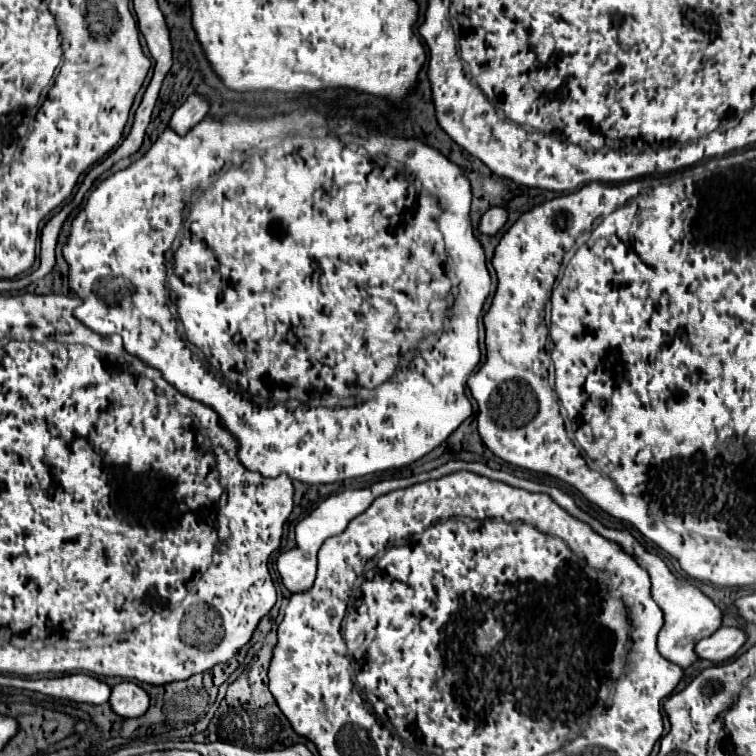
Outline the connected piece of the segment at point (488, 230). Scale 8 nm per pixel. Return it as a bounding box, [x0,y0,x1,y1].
[480,207,508,235]

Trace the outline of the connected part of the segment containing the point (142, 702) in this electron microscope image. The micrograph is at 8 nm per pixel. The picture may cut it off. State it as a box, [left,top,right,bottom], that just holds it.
[112,681,150,717]

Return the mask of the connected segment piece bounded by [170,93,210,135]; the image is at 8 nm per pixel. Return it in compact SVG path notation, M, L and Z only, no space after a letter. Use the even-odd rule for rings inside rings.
M190 95L172 115L170 127L176 129L180 135L188 133L196 123L200 123L210 111L210 101L202 95Z

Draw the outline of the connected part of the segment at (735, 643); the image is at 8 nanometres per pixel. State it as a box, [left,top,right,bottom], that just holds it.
[696,627,748,663]

